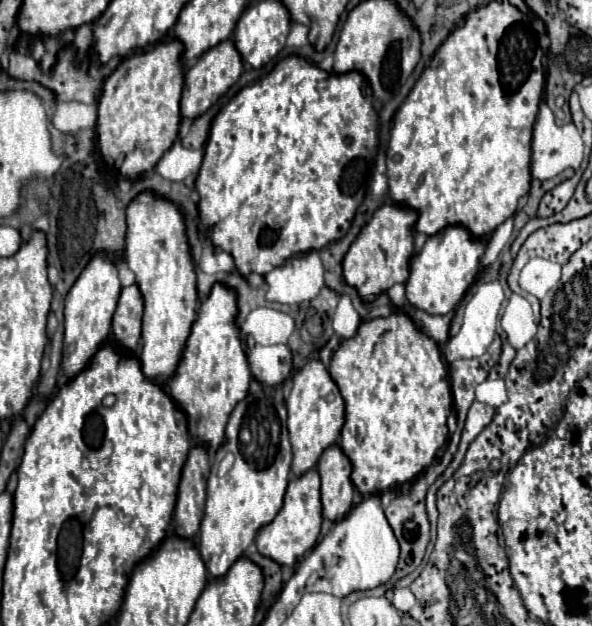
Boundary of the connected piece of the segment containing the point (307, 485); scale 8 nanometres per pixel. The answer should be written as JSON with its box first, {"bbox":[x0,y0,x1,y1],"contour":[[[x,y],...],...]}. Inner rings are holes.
{"bbox":[255,469,323,565],"contour":[[[309,469],[299,477],[291,477],[283,507],[279,509],[279,513],[271,523],[267,523],[257,531],[255,545],[261,555],[271,557],[279,565],[295,565],[317,543],[321,521],[323,517],[321,517],[321,497],[319,497],[319,473],[317,469]]]}

